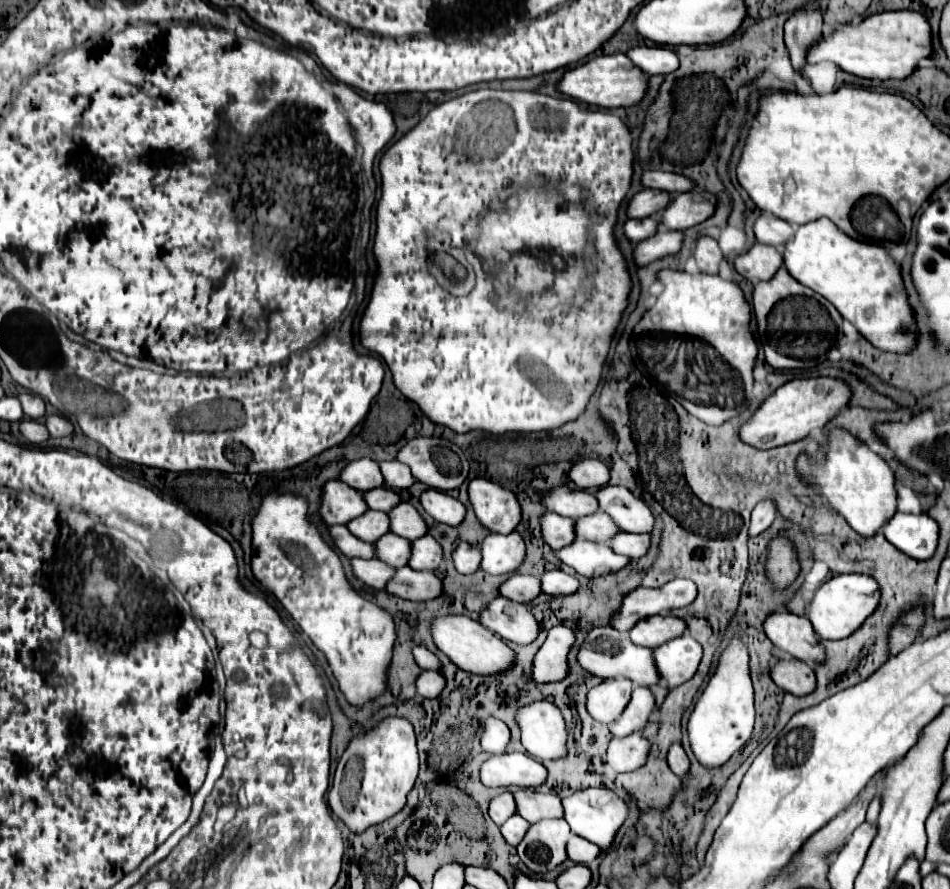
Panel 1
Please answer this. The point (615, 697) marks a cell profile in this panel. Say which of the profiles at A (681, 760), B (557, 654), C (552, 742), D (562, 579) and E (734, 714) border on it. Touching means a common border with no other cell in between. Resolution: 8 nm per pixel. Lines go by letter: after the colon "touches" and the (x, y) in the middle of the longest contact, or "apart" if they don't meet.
A: apart
B: apart
C: apart
D: apart
E: apart

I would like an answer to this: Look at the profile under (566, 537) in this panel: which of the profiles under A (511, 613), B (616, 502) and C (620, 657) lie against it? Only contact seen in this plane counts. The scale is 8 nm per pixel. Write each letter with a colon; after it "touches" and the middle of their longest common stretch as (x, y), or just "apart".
A: apart
B: apart
C: apart

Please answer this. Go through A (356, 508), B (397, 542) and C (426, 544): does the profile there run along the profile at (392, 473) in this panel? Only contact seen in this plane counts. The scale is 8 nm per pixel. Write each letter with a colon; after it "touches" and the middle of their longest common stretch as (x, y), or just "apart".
A: apart
B: apart
C: apart

